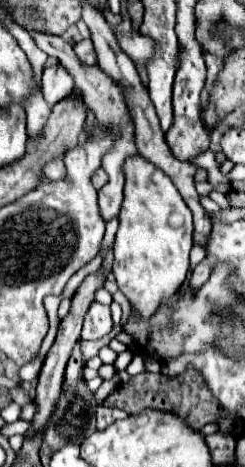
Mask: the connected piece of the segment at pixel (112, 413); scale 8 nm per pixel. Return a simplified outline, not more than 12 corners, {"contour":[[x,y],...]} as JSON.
{"contour":[[97,408],[97,428],[105,430],[111,422],[127,418],[119,408]]}

